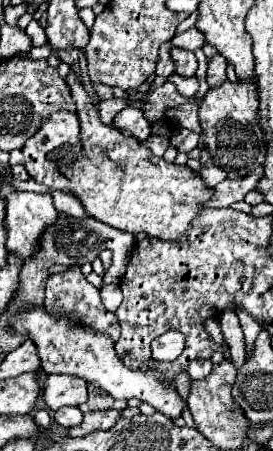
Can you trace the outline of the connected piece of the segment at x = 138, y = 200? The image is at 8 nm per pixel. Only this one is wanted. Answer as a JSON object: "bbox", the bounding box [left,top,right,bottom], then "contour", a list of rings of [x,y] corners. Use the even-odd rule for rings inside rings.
{"bbox":[61,69,215,241],"contour":[[[73,69],[65,81],[77,105],[83,151],[81,157],[73,165],[61,169],[61,173],[65,173],[65,177],[73,183],[71,193],[81,199],[85,211],[97,221],[121,231],[143,231],[165,241],[179,241],[181,237],[187,237],[189,225],[205,209],[205,203],[213,199],[215,189],[207,187],[203,177],[191,167],[167,163],[163,157],[153,155],[139,139],[103,123],[97,105],[89,99]]]}

